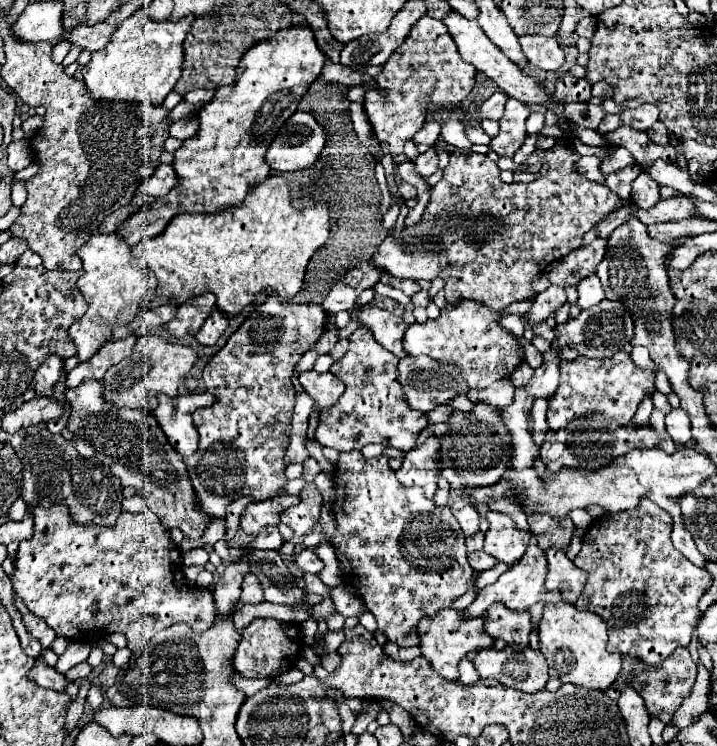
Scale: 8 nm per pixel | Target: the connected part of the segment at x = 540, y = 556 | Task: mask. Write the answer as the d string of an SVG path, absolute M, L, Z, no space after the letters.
M532 535L530 547L526 549L526 555L516 565L512 565L504 575L500 575L500 579L494 585L488 585L488 587L480 589L476 601L464 611L464 615L466 617L484 615L486 609L492 603L504 603L512 611L526 611L526 609L530 609L538 601L542 601L542 603L556 603L556 601L560 601L560 595L556 591L546 591L544 589L544 579L546 579L546 555L538 547L538 543L536 543L536 539Z

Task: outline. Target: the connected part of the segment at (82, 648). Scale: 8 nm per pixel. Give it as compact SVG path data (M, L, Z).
M70 641L68 649L64 651L64 655L60 655L60 659L58 659L56 671L58 671L58 673L66 673L66 671L68 671L70 667L74 667L76 663L86 663L86 661L88 661L88 655L90 655L90 649L92 649L92 645L88 647L88 643Z

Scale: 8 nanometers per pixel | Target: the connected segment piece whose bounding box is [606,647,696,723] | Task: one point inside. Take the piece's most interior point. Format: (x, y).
(663, 688)

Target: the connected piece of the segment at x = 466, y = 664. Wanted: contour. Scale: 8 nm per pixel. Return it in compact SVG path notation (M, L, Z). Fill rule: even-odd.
M462 659L460 665L458 665L458 669L460 669L460 681L462 681L464 685L472 685L472 683L476 683L476 681L480 679L480 675L478 675L478 671L474 669L474 665L472 665L470 659Z

